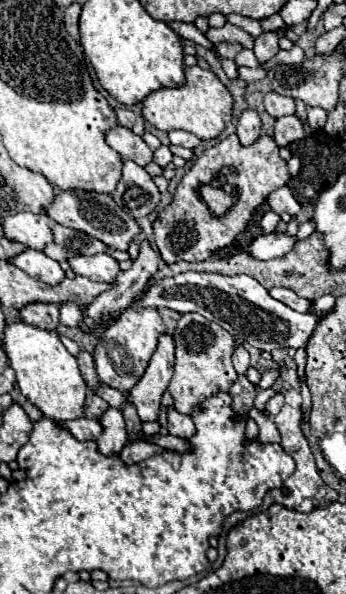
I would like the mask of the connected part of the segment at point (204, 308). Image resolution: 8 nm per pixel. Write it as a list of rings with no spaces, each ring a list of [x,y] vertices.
[[[183,272],[175,278],[163,278],[151,286],[137,302],[143,308],[171,308],[179,314],[197,312],[207,320],[217,322],[237,340],[247,342],[259,350],[273,352],[277,348],[301,348],[311,338],[315,326],[319,324],[317,314],[299,314],[285,306],[283,302],[271,298],[271,294],[251,276],[223,276],[211,272]]]

